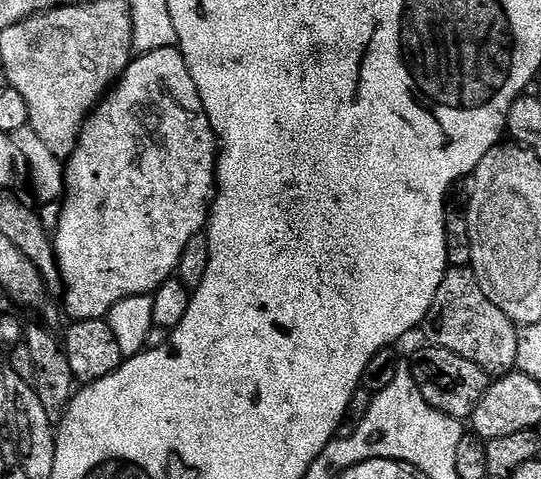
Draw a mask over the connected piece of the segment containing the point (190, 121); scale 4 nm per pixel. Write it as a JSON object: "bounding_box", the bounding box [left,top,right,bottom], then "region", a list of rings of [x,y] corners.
{"bounding_box":[52,47,219,321],"region":[[[177,47],[135,55],[118,83],[99,100],[97,108],[84,122],[82,132],[78,135],[78,143],[74,146],[74,152],[64,164],[66,195],[60,204],[62,213],[58,216],[58,229],[53,229],[52,239],[54,253],[58,259],[58,269],[62,274],[66,312],[70,315],[71,321],[101,320],[109,314],[112,306],[116,306],[116,302],[133,296],[151,295],[165,280],[171,279],[177,273],[180,254],[184,254],[184,246],[188,246],[188,242],[192,242],[192,238],[207,227],[210,205],[216,191],[216,157],[219,151],[218,138],[208,122],[204,102],[200,102],[200,90],[196,90],[196,82],[192,82],[188,62],[184,62]]]}

